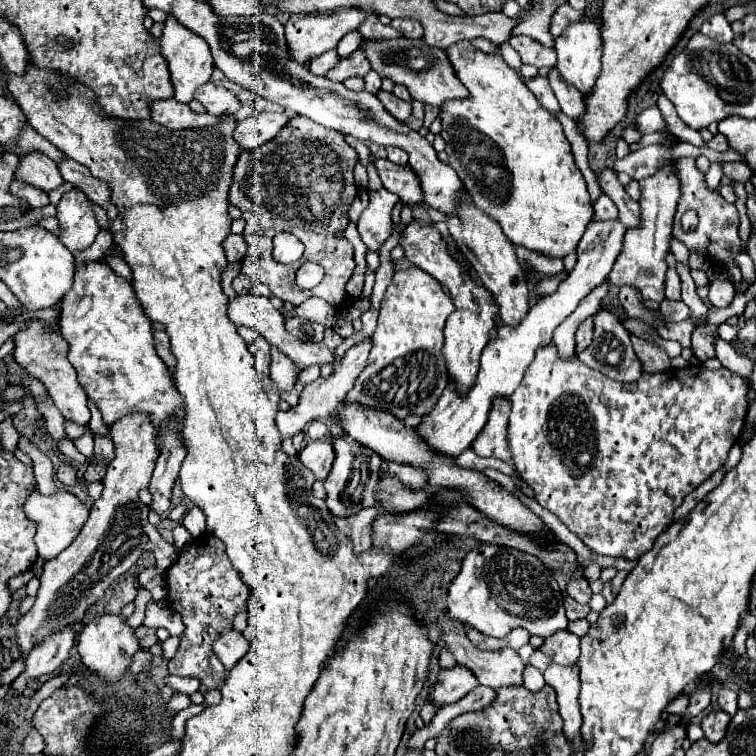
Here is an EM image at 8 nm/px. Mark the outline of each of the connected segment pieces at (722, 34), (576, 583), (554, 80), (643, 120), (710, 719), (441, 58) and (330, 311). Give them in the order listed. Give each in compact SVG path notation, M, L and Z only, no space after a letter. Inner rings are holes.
M716 14L712 18L708 18L702 28L702 34L714 38L714 40L722 40L722 42L730 42L732 40L732 30L730 30L730 22L724 18L724 14Z
M570 578L566 584L566 592L570 598L578 600L580 604L588 604L592 598L592 590L590 590L586 578Z
M550 68L550 74L548 74L548 82L556 94L556 100L562 108L562 112L570 118L580 118L584 114L584 96L578 88L574 88L572 84L568 84L560 72L556 68Z
M650 106L648 110L644 110L644 112L636 118L636 124L638 124L638 128L640 128L642 134L646 134L646 132L656 132L656 130L660 130L660 128L664 126L664 118L662 118L658 106Z
M716 710L712 714L708 714L704 720L702 720L702 730L706 734L706 738L710 742L720 742L726 734L726 728L728 728L728 722L730 722L730 716L722 710Z
M362 38L360 50L366 52L366 60L370 62L370 68L380 74L380 78L390 78L394 84L402 84L408 88L412 100L418 100L422 104L440 106L444 100L452 98L464 98L468 96L468 90L464 84L456 80L456 74L452 72L452 66L448 64L448 56L440 48L432 48L424 44L424 40L410 40L410 38L394 38L394 40L366 40ZM408 50L414 50L416 58L408 58Z
M308 298L300 306L296 306L292 310L292 314L308 318L308 320L318 322L318 324L324 324L326 328L332 328L334 322L340 318L340 314L336 314L336 310L322 298Z

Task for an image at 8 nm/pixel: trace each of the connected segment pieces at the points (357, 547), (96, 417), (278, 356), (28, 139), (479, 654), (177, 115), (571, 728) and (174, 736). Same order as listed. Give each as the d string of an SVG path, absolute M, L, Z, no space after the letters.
M368 508L358 512L356 516L348 518L334 518L338 528L352 540L354 544L354 554L362 554L372 546L372 524L376 516L380 514L380 508Z
M88 398L88 407L91 412L91 420L90 420L89 425L92 431L94 433L99 433L109 438L108 427L106 426L106 424L104 424L102 420L102 416L97 406L90 398Z
M272 346L272 364L270 364L270 378L272 382L284 390L290 392L294 388L294 376L296 376L296 364L280 350L276 350L276 346Z
M26 126L22 132L20 132L20 144L18 144L18 150L20 152L28 152L28 150L38 150L42 154L46 154L50 160L54 160L56 164L60 164L66 156L54 148L52 144L48 144L48 140L40 138L38 132L32 128L32 126Z
M442 616L440 620L442 626L442 640L446 642L448 650L454 654L454 658L458 660L458 664L466 666L482 686L490 686L490 688L502 688L502 686L522 686L522 672L524 672L524 662L520 660L518 652L514 648L498 648L498 650L478 650L472 648L472 644L468 644L468 640L464 640L464 626L456 624L454 620L450 620L448 616Z
M174 98L168 100L154 100L150 102L150 118L166 126L170 130L184 130L184 128L204 128L216 124L216 118L210 114L196 114L190 110L188 104L182 104Z
M550 664L544 672L544 680L548 686L554 688L556 700L560 704L560 716L564 718L564 734L574 742L574 748L578 748L580 740L580 726L582 726L582 716L580 716L580 706L578 706L578 690L580 690L580 680L578 680L578 666L558 666Z
M188 706L188 708L184 708L182 712L178 712L178 716L172 720L172 726L170 726L170 730L168 730L168 736L166 736L166 740L170 742L170 740L178 740L178 738L182 738L186 720L188 720L190 716L196 716L196 714L200 714L202 710L204 710L204 706Z

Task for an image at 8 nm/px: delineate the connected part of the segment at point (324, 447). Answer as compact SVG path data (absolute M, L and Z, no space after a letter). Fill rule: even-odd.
M316 440L306 444L306 448L300 454L300 462L314 472L316 480L324 480L330 474L334 462L332 440Z

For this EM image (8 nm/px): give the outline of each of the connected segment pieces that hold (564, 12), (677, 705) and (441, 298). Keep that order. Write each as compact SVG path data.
M560 4L560 6L556 6L556 10L554 10L554 14L552 14L550 34L556 38L556 36L560 36L560 32L566 28L566 24L572 24L572 22L582 20L582 18L584 18L584 12L574 10L570 4Z
M678 694L678 696L666 706L666 712L668 712L668 714L678 714L678 716L682 716L682 712L686 710L686 706L688 706L688 696L686 696L686 694Z
M410 266L408 270L396 270L392 284L386 288L386 294L380 302L377 327L371 337L372 350L368 356L368 366L358 376L354 388L348 392L348 398L356 400L358 404L368 404L370 408L384 408L400 420L404 420L408 414L426 416L436 406L442 390L448 384L448 368L442 356L442 340L444 322L452 312L454 304L450 296L444 292L442 284L436 282L430 274L414 266Z

